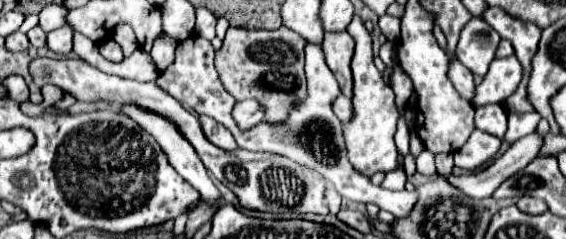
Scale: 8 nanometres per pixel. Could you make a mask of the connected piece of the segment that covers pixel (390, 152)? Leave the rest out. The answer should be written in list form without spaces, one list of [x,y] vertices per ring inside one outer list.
[[[354,16],[354,20],[348,26],[348,32],[356,40],[356,52],[352,58],[352,76],[354,76],[354,118],[352,122],[344,124],[344,138],[348,146],[348,158],[356,170],[360,170],[366,176],[372,176],[376,172],[390,172],[396,168],[396,120],[398,110],[394,104],[394,92],[384,82],[382,74],[374,66],[374,54],[372,54],[372,38],[368,30],[364,28],[364,22],[360,16]]]

